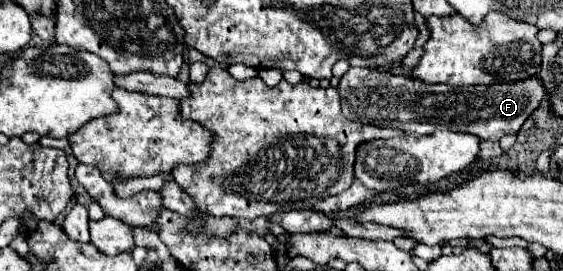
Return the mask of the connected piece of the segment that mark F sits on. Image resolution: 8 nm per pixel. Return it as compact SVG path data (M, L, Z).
M350 68L342 76L338 88L342 112L348 120L414 134L432 134L436 130L466 132L480 140L500 140L506 134L518 134L522 124L546 96L540 76L530 76L514 84L454 88L448 84L424 84L410 76L396 76L368 68Z

